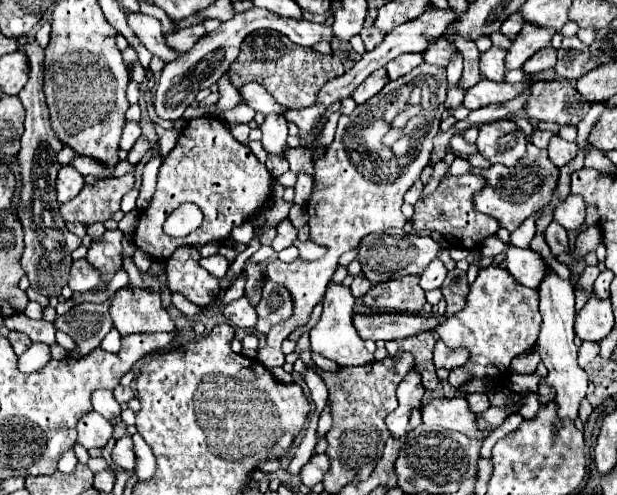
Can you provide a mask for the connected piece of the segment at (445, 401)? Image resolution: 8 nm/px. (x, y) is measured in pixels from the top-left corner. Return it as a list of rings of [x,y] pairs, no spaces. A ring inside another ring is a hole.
[[[436,397],[430,399],[428,405],[424,405],[420,411],[424,425],[438,425],[442,429],[460,431],[478,439],[486,439],[490,435],[490,431],[478,431],[476,415],[468,409],[464,397]]]

